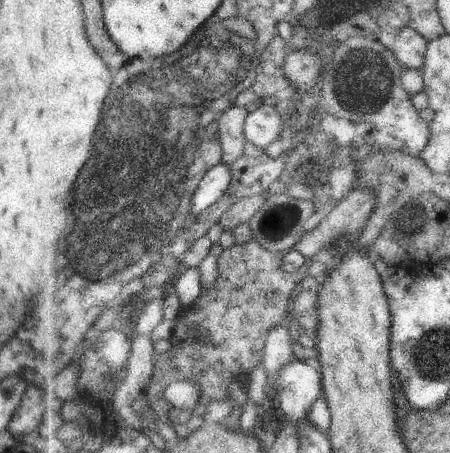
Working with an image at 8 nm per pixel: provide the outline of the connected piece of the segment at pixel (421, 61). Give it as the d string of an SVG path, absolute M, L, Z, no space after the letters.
M406 27L397 38L393 48L397 57L403 61L406 68L424 70L427 63L429 41L423 34L420 34L414 27Z

